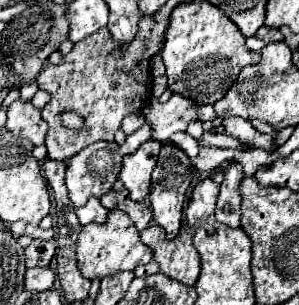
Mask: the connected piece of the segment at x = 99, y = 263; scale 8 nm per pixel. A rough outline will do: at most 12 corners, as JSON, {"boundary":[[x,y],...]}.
{"boundary":[[119,209],[77,241],[87,279],[147,265],[153,253]]}

